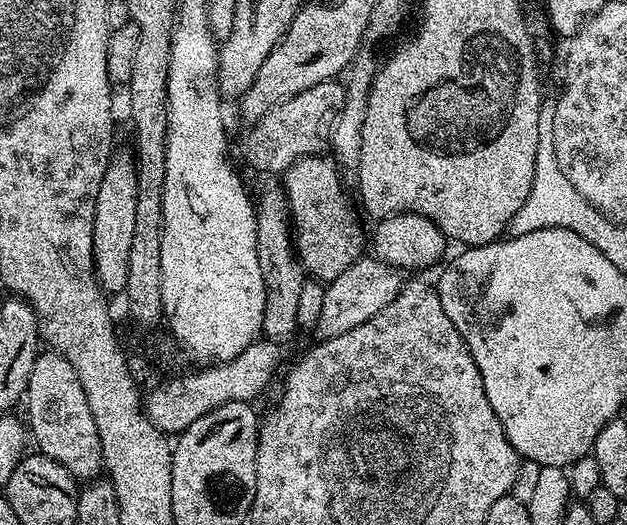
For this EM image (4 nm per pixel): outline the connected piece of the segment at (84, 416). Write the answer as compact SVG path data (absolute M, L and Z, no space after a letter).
M54 352L40 353L33 364L33 372L29 372L29 384L25 395L27 406L26 425L30 437L37 445L38 453L57 460L76 480L94 480L100 477L104 469L101 452L101 436L97 436L97 424L93 424L93 412L89 412L89 400L85 396L85 388L81 388L81 380L77 380L77 372L65 356Z

